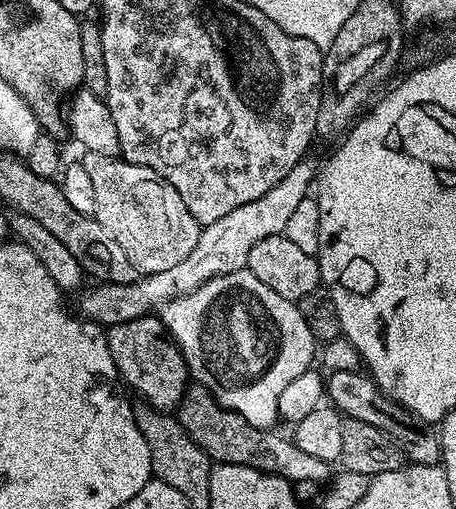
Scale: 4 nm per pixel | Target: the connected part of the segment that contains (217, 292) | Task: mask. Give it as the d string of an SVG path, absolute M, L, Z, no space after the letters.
M239 269L230 275L222 275L210 279L206 283L202 283L202 287L198 287L189 293L183 293L181 297L175 297L173 301L168 301L159 310L158 316L164 322L164 328L167 329L169 337L175 341L176 346L180 348L180 353L184 356L184 362L188 365L188 372L199 384L206 386L214 395L214 399L218 399L218 403L224 409L234 411L238 415L242 415L242 419L246 419L246 423L250 423L254 427L268 431L273 428L272 425L278 421L280 417L278 401L282 391L285 390L294 379L298 378L304 372L313 368L314 362L318 357L318 342L316 337L310 331L310 327L306 327L306 319L302 319L302 311L299 304L288 298L278 295L277 291L271 289L266 283L262 283L257 275L246 269Z

